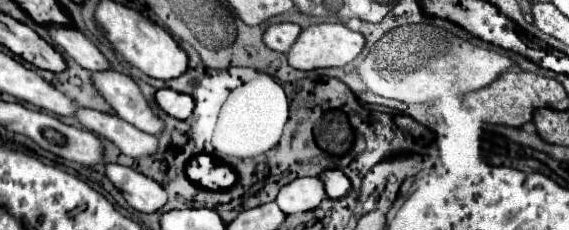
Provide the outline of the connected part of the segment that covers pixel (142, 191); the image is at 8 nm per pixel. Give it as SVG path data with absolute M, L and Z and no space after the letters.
M110 163L106 167L106 177L114 183L116 189L122 191L126 203L142 213L154 213L162 209L168 201L166 191L154 179L138 173L132 167L122 167L118 163Z

